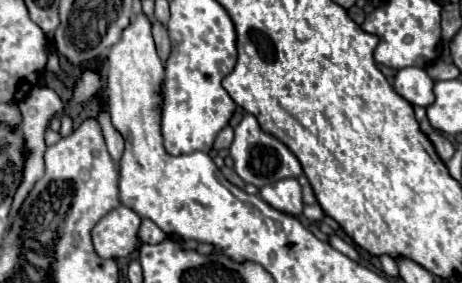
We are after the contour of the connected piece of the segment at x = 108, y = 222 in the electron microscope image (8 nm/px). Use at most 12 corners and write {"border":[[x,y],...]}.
{"border":[[120,205],[92,229],[102,259],[128,257],[142,217]]}

